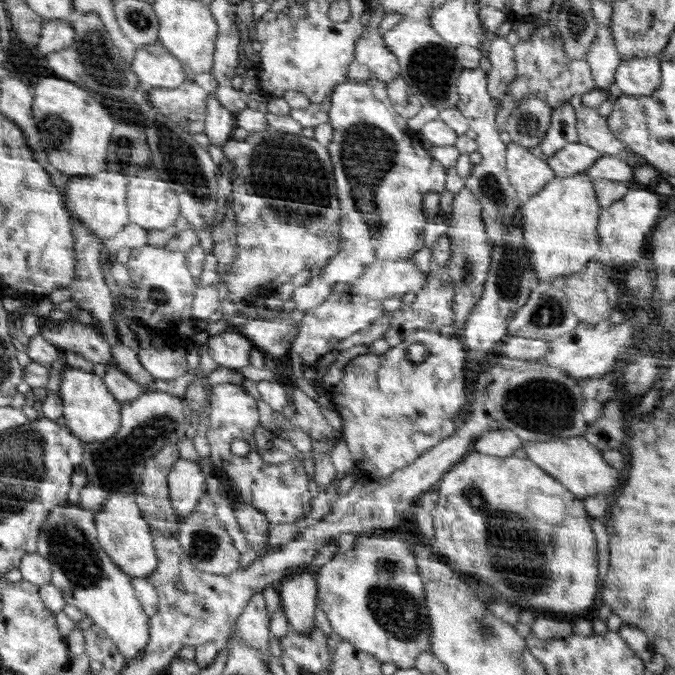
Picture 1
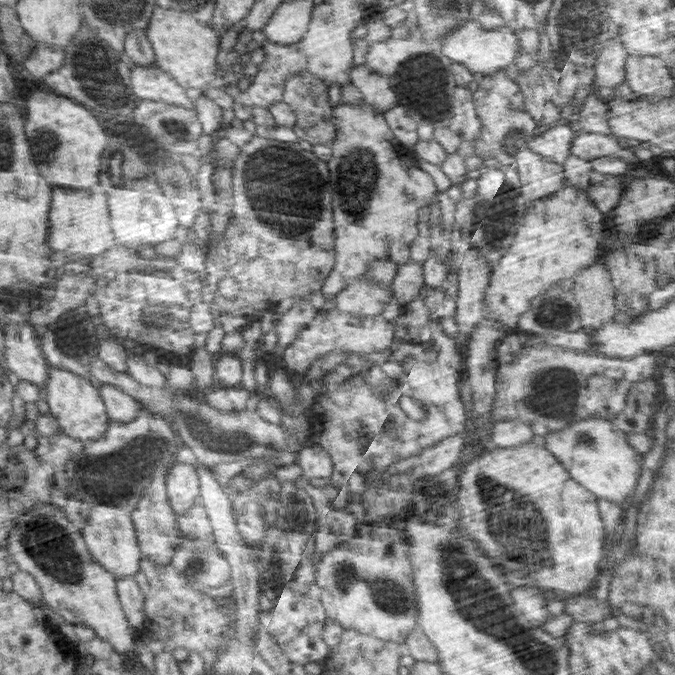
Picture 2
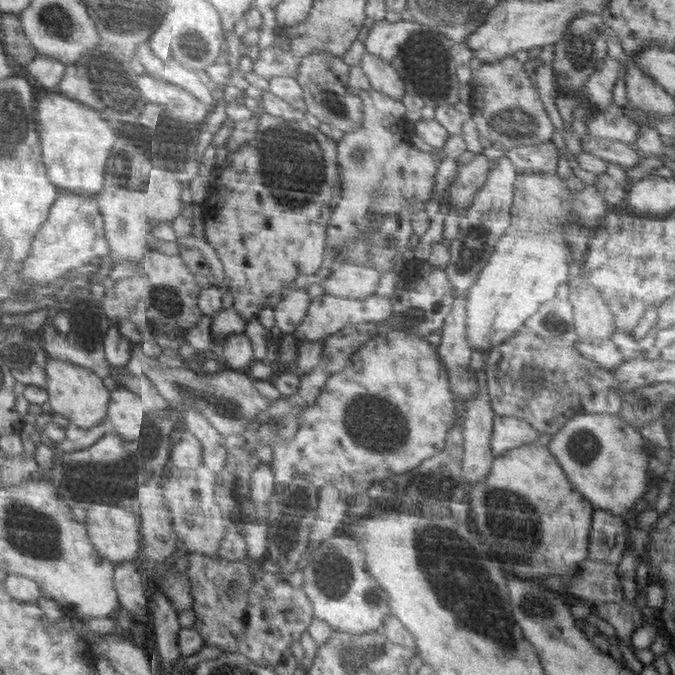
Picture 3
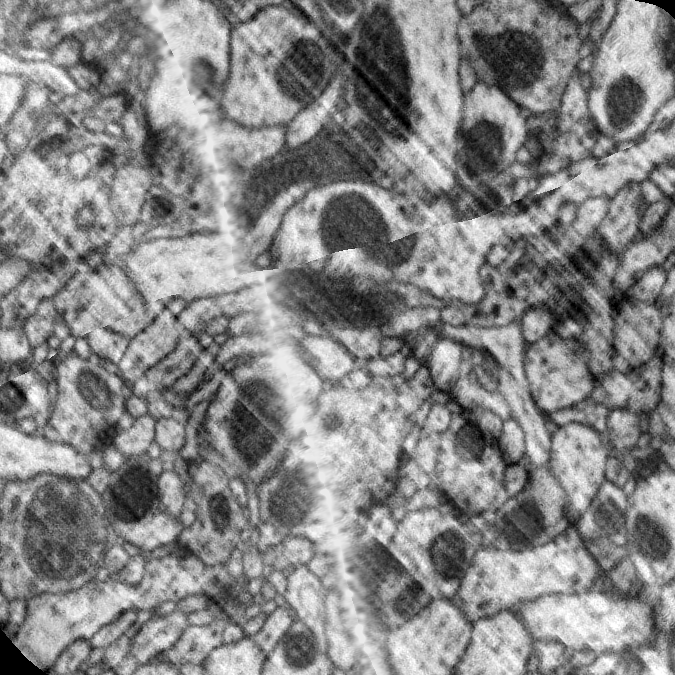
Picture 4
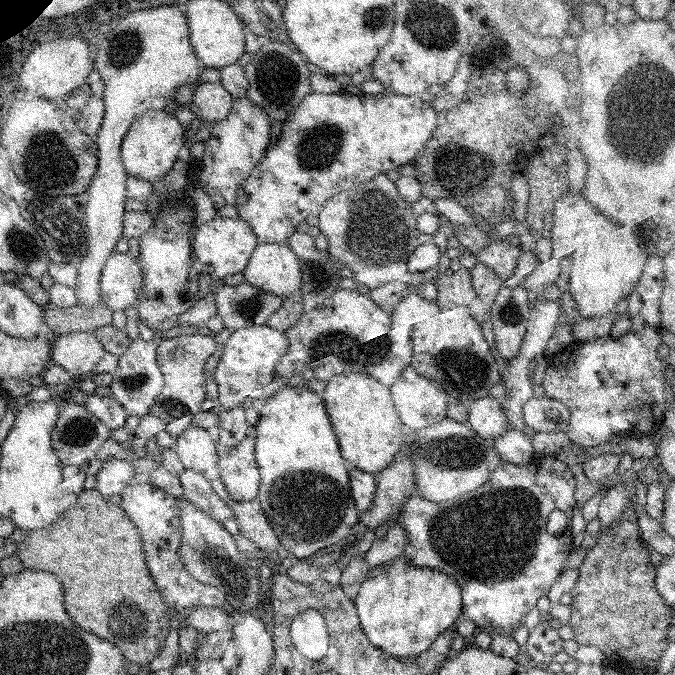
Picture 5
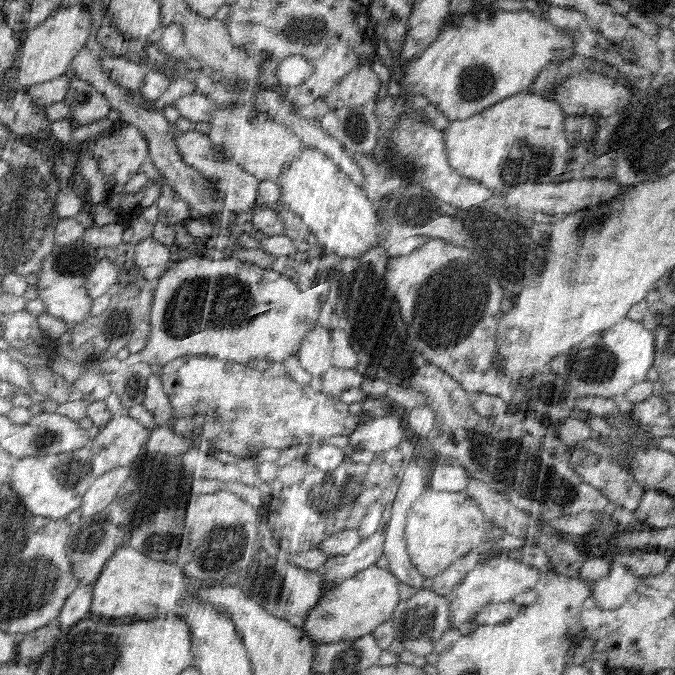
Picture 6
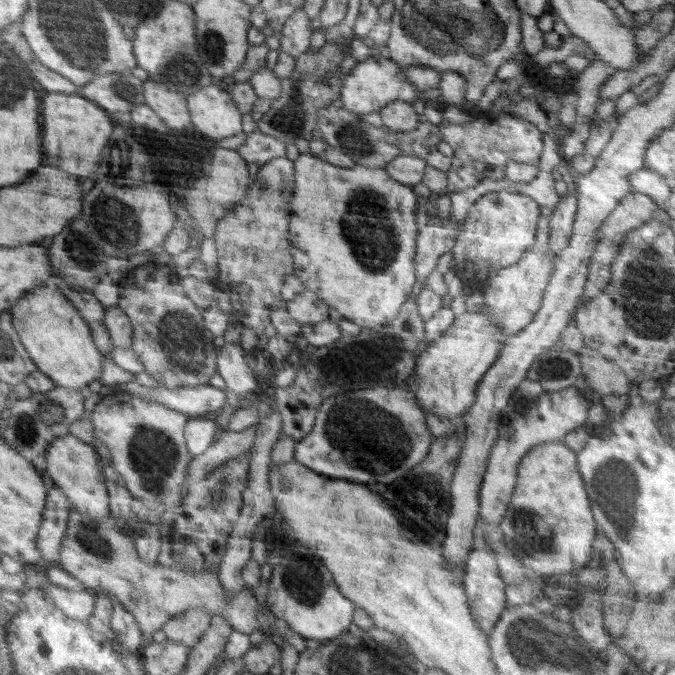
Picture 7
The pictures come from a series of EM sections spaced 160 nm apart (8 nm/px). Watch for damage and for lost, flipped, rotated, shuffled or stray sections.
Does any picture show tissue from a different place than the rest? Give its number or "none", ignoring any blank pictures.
5

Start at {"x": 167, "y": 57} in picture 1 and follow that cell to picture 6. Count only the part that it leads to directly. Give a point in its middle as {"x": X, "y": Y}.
{"x": 103, "y": 489}

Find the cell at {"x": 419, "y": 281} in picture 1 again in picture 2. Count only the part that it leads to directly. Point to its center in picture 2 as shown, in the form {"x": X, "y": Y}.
{"x": 367, "y": 297}

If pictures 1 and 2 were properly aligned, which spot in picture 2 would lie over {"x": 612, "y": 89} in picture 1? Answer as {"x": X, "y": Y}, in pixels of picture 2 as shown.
{"x": 618, "y": 77}

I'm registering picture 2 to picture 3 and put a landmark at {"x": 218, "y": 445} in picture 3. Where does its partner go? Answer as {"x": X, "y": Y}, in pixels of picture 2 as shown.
{"x": 212, "y": 469}

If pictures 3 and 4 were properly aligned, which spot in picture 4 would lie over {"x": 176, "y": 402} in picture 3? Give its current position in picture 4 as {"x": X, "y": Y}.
{"x": 523, "y": 363}

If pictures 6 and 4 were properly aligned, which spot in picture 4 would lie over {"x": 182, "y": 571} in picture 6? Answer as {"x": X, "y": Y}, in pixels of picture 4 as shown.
{"x": 445, "y": 600}

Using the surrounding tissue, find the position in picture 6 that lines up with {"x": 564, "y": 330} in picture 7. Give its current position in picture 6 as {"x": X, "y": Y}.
{"x": 326, "y": 117}

